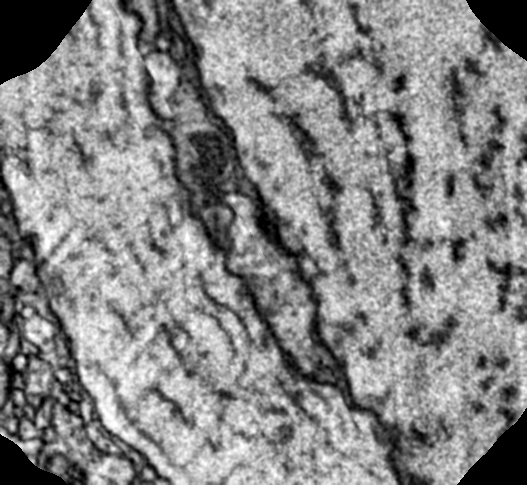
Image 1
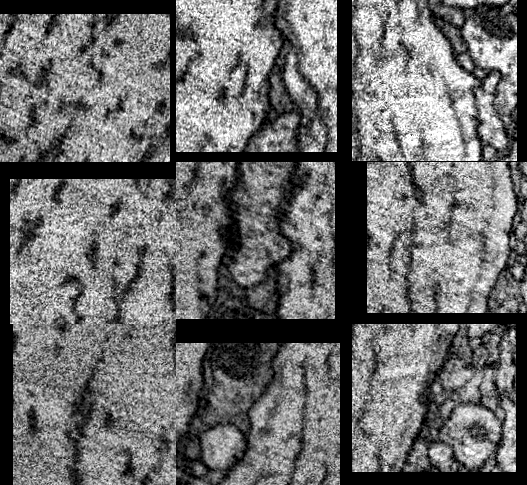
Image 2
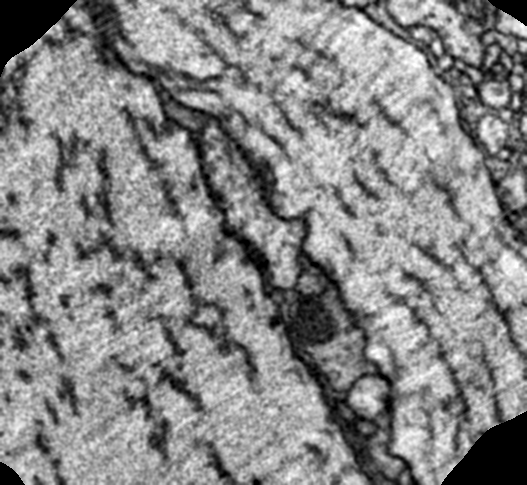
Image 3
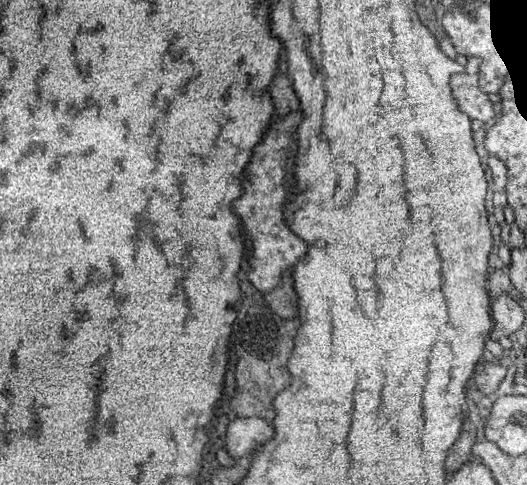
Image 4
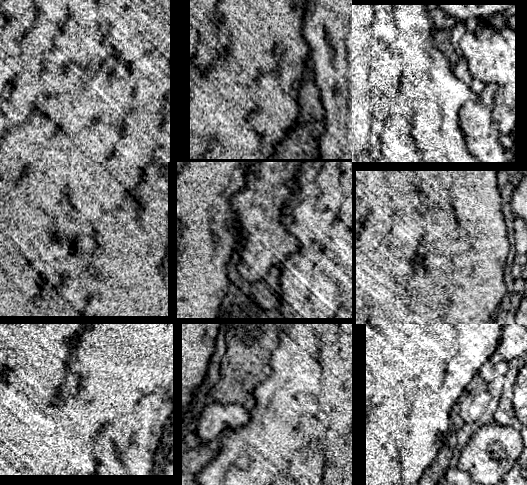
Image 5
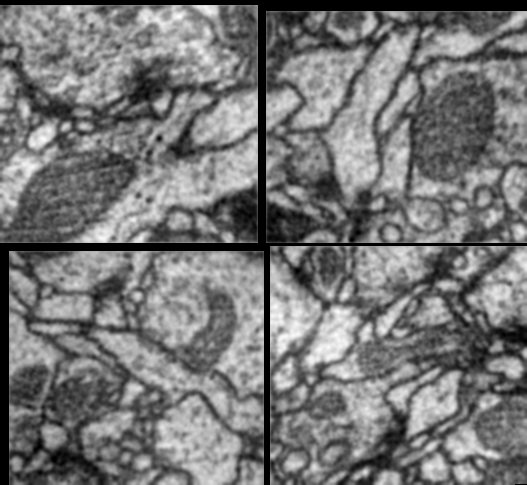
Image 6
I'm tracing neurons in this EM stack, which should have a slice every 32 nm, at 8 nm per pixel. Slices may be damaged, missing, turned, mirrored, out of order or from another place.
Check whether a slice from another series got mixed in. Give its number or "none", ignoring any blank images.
6

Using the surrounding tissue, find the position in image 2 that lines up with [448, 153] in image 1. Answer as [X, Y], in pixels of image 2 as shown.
[77, 197]

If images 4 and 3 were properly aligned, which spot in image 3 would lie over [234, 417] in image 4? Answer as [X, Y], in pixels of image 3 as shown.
[343, 394]

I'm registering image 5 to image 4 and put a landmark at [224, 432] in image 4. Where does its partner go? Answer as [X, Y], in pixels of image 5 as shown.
[202, 415]

